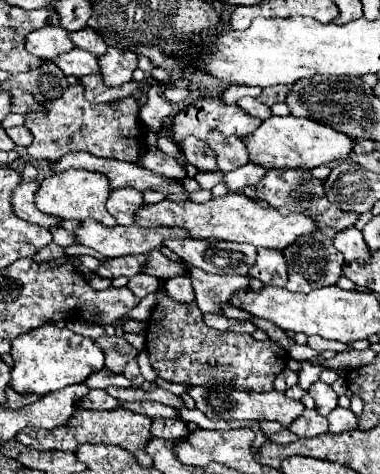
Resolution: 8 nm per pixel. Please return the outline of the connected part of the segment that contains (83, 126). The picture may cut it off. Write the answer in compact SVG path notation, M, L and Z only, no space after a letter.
M81 84L69 86L57 100L45 100L43 112L27 112L25 126L33 134L33 142L27 150L35 160L57 162L69 152L83 150L93 156L137 162L137 156L143 150L143 140L139 138L139 106L135 98L127 96L103 106L89 104L83 96Z

